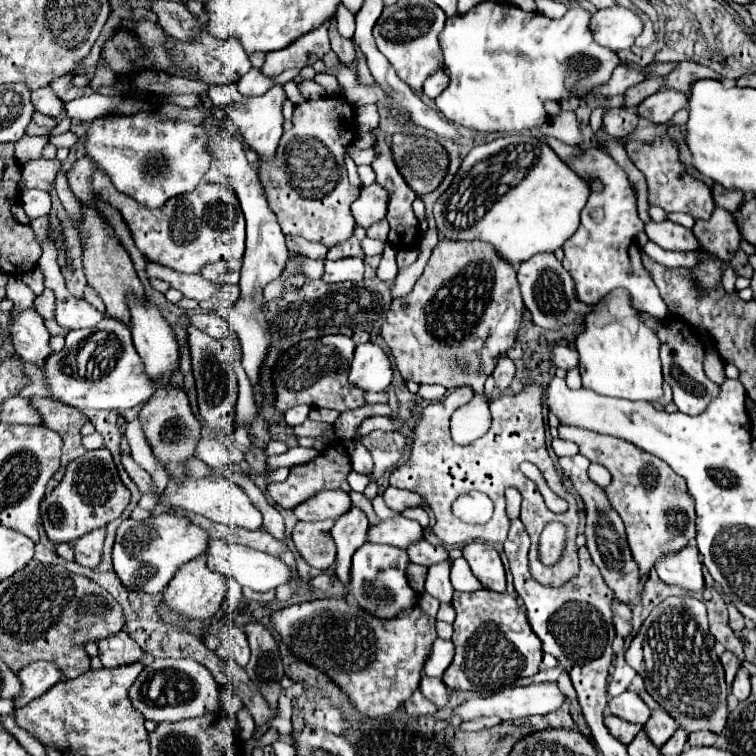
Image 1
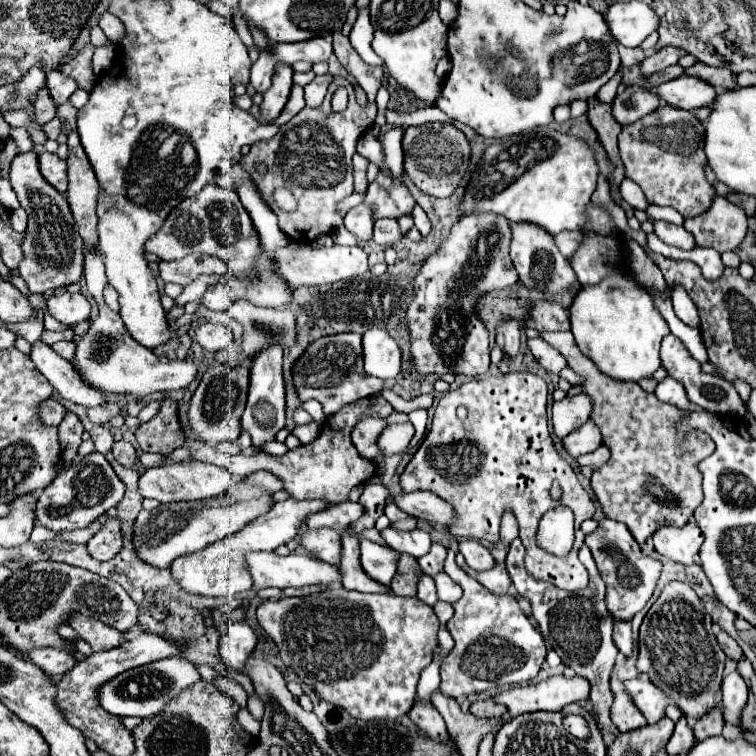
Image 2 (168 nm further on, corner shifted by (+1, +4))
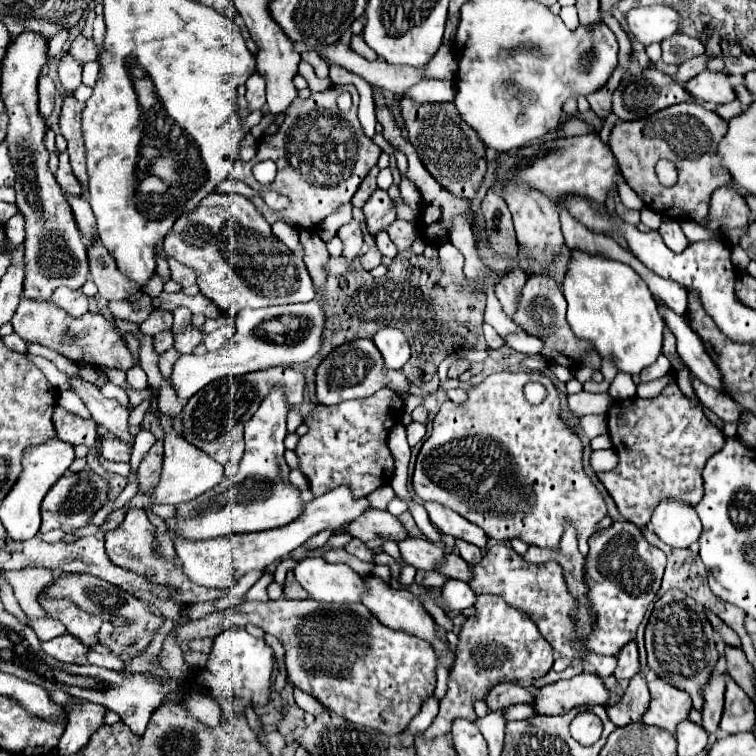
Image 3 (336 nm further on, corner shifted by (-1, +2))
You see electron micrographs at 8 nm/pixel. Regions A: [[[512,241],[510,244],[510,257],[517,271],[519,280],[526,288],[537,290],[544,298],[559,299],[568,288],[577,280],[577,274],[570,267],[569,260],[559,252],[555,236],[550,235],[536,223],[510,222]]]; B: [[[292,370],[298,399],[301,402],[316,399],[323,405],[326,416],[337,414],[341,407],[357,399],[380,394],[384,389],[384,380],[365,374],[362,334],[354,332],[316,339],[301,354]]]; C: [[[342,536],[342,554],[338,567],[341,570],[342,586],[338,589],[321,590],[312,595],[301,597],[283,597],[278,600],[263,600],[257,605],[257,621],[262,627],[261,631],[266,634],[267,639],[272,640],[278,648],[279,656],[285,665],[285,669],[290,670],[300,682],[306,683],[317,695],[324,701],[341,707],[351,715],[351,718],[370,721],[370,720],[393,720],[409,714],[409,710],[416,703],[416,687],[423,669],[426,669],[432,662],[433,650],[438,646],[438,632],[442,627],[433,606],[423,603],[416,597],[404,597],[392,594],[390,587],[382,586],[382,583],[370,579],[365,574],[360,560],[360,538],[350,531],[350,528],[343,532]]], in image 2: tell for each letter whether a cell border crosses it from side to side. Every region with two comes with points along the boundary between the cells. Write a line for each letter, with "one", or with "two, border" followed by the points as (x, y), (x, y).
A: one
B: one
C: two, border (342, 587), (359, 592), (391, 594)

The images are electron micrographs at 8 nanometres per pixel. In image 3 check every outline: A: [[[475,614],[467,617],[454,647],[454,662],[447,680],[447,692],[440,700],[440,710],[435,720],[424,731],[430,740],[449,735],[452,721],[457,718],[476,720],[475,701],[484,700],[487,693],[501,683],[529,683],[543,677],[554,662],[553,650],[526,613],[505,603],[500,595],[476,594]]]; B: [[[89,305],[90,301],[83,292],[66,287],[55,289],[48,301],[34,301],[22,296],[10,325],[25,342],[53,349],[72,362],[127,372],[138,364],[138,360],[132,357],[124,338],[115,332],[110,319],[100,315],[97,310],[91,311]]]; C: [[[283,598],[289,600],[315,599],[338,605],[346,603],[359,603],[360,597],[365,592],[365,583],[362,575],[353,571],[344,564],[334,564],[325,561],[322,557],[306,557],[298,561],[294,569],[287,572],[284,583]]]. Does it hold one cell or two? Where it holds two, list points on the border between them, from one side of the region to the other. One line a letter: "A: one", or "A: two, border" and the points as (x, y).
A: one
B: two, border (49, 300), (74, 317), (90, 311)
C: two, border (292, 570), (293, 578), (309, 597)

